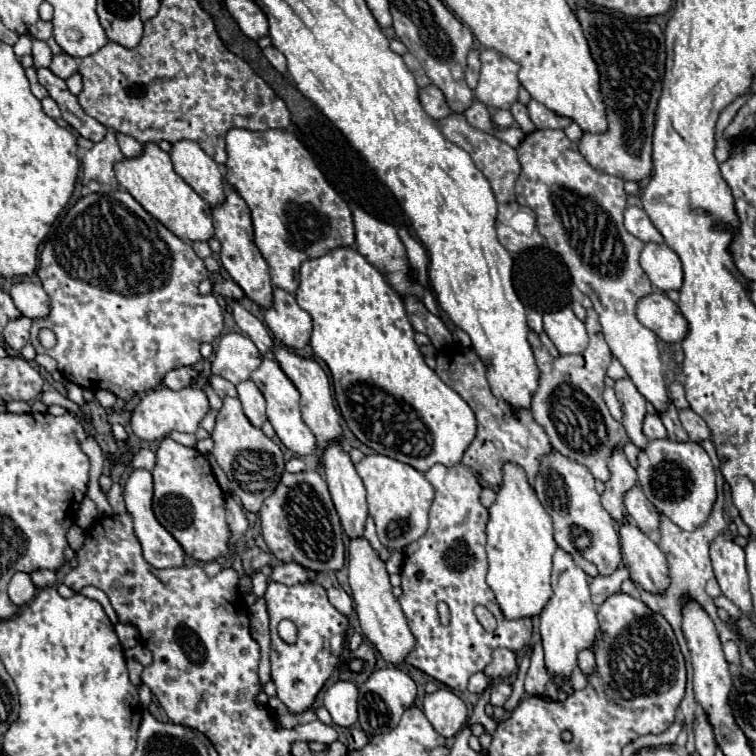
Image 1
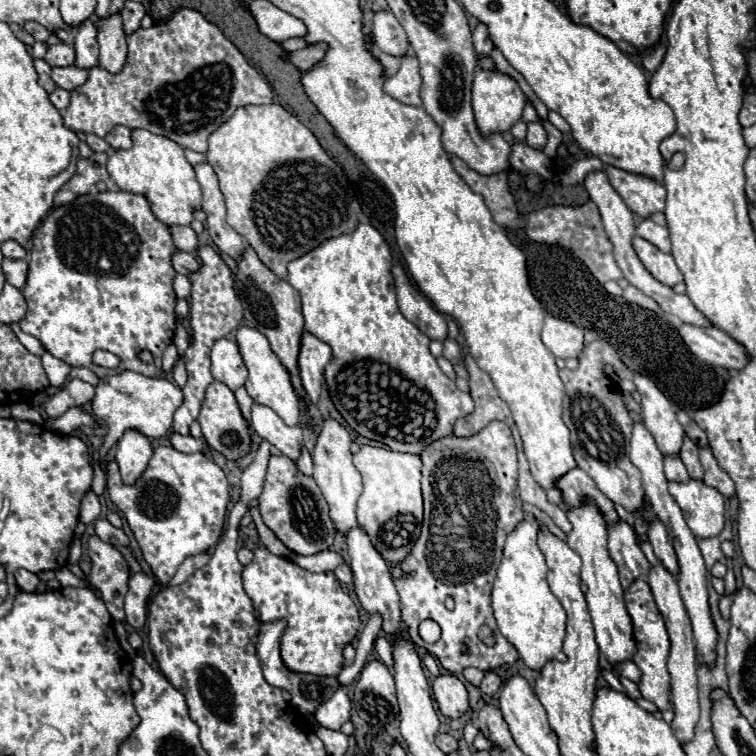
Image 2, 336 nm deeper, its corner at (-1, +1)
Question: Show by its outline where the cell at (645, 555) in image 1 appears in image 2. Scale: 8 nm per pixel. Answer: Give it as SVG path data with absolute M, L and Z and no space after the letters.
M663 564L651 566L649 574L647 574L647 584L653 592L655 604L665 620L669 638L671 638L671 654L669 654L669 662L667 662L667 670L671 674L671 704L673 704L673 732L679 738L679 742L689 742L693 738L693 728L699 720L699 702L697 702L697 676L695 676L695 668L697 668L697 656L695 656L695 644L693 644L693 632L691 632L691 620L687 620L687 610L683 606L683 600L679 596L679 588L677 588L677 580L675 576L663 568Z

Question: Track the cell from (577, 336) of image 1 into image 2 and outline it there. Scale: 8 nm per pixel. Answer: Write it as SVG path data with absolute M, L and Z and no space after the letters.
M547 316L541 338L557 358L577 358L583 350L583 328L561 318Z

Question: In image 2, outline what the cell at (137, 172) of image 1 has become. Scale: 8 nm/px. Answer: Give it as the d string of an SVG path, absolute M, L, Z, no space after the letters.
M133 130L131 138L133 148L115 150L109 156L107 172L121 190L145 196L159 222L167 226L189 226L195 220L195 210L201 208L201 190L183 148L165 136L151 134L149 130Z

